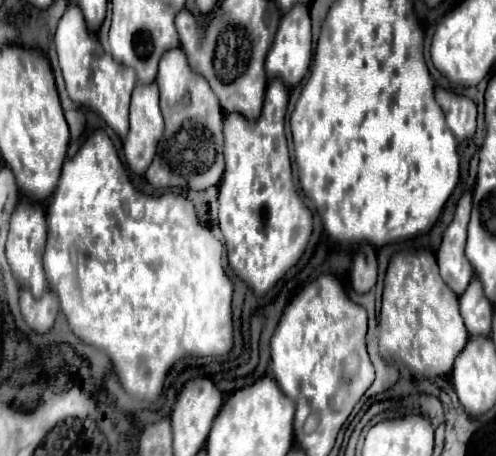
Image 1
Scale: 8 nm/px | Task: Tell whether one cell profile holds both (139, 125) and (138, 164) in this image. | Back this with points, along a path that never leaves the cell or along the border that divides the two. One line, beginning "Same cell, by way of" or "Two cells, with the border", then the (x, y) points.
Same cell, by way of (143, 135), (133, 161)

